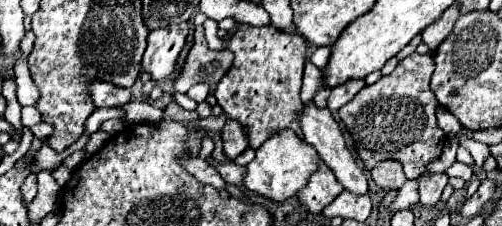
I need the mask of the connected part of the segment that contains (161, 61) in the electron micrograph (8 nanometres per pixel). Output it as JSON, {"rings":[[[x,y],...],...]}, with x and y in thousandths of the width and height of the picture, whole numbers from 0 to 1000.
{"rings":[[[373,97],[305,133],[293,168],[293,221],[281,265],[281,319],[293,319],[309,363],[341,345],[341,327],[349,319],[353,257],[369,212],[373,150],[376,150]]]}

